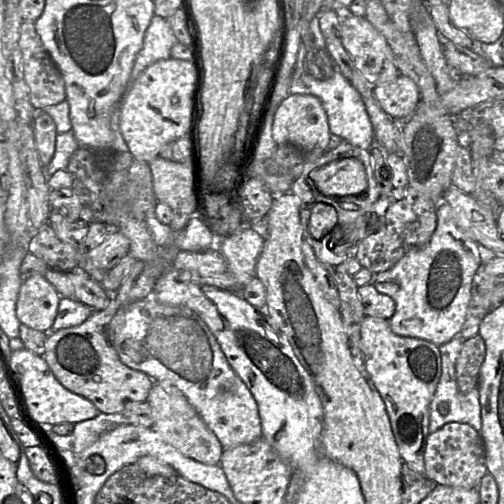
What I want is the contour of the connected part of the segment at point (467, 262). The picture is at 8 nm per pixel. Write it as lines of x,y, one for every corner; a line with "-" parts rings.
445,201
436,209
436,218
437,226
429,242
410,250
389,270
374,274
371,284
395,302
395,313
388,320
394,334
426,340
439,347
459,335
472,299
475,274
486,258
495,254
491,254
491,251
481,247
462,231
452,207

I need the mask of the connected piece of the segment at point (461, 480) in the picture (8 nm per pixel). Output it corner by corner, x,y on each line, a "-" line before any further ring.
447,423
431,432
424,448
424,476
439,485
458,488
477,488
481,478
488,473
485,446
480,433
465,423

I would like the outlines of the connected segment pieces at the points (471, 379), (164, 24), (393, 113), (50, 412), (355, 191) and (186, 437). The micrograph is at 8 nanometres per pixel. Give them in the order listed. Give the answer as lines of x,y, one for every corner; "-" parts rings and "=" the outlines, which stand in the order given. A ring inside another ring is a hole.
481,336
465,339
455,365
455,381
462,392
470,391
479,382
480,368
486,353
=
154,15
145,31
142,48
134,61
130,83
154,62
169,58
171,48
176,42
167,18
=
403,75
372,86
372,95
381,110
395,121
407,119
420,101
418,86
412,79
=
24,348
12,351
8,360
12,370
19,377
28,412
36,422
42,425
75,424
101,413
91,401
63,387
42,356
=
354,158
331,161
312,170
309,178
320,193
330,197
359,195
367,188
365,169
=
154,382
147,401
152,415
153,427
161,438
184,456
206,465
219,465
224,448
217,436
205,424
184,394
175,386
162,387

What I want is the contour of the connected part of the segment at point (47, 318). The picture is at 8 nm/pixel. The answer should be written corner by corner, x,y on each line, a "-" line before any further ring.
32,275
21,284
16,315
21,324
48,333
54,323
61,296
41,275

